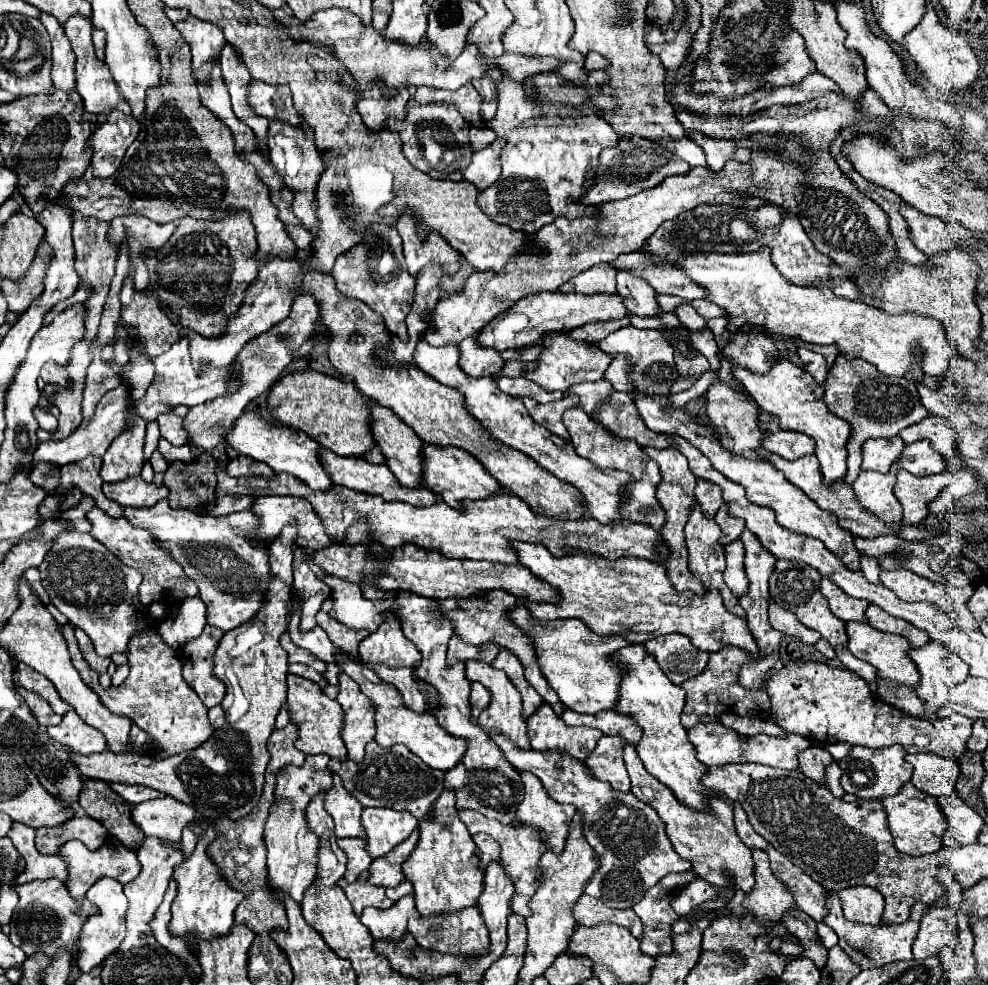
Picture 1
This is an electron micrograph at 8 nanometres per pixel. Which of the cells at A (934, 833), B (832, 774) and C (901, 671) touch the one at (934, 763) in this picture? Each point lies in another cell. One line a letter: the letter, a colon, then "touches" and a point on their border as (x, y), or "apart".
A: touches (922, 791)
B: apart
C: apart

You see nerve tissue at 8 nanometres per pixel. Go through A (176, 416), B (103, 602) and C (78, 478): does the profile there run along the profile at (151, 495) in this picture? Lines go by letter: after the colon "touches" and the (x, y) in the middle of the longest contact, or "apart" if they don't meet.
A: apart
B: apart
C: touches (109, 498)

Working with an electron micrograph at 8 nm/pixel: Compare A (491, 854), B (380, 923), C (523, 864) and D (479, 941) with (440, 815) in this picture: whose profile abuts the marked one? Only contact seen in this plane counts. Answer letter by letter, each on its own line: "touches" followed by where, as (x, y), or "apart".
A: touches (476, 853)
B: touches (415, 904)
C: touches (464, 824)
D: touches (447, 912)

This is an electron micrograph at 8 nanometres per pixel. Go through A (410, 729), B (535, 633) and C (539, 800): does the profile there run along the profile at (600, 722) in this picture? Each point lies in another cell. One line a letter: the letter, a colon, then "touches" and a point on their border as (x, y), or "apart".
A: apart
B: touches (596, 713)
C: apart

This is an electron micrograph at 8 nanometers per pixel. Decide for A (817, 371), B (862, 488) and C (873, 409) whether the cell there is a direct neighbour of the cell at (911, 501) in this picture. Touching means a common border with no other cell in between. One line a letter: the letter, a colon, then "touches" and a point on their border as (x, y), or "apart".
A: apart
B: touches (897, 498)
C: apart

